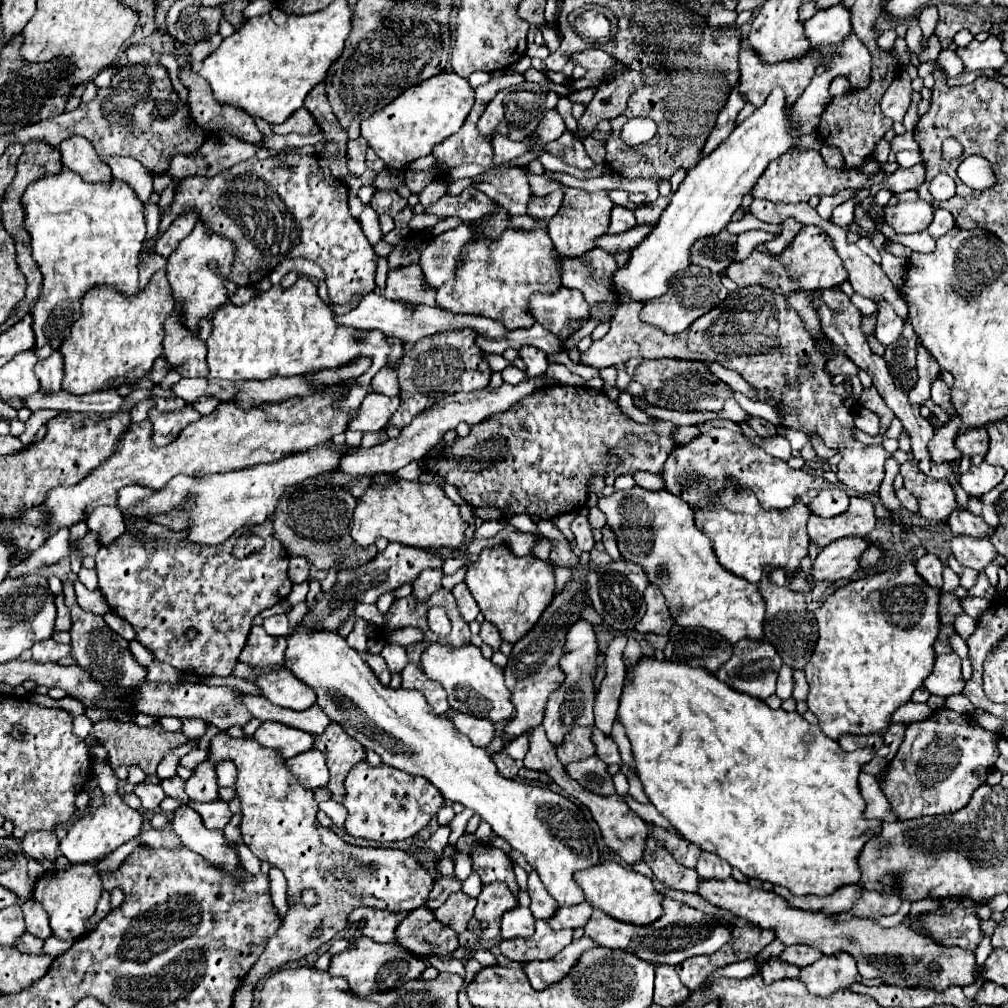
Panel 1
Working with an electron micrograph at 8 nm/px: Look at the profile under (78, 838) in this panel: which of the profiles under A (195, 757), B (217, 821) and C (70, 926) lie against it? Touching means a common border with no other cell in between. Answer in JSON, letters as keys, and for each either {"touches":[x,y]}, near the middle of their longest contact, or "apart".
{"A":"apart","B":"apart","C":{"touches":[83,862]}}

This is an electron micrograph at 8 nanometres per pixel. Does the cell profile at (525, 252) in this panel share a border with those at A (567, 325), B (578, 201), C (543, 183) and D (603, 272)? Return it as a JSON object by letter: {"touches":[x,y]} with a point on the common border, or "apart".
{"A":{"touches":[529,300]},"B":{"touches":[551,241]},"C":"apart","D":{"touches":[558,269]}}

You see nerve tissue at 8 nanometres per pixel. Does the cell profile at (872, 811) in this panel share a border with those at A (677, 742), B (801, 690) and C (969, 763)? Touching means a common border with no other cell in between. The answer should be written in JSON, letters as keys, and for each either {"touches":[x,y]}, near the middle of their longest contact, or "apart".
{"A":{"touches":[864,802]},"B":"apart","C":{"touches":[886,798]}}

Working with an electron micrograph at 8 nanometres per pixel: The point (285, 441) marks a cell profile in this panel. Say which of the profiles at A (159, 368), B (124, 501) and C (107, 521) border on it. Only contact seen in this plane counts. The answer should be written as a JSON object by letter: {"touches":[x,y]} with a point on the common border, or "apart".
{"A":"apart","B":{"touches":[132,484]},"C":{"touches":[98,507]}}

